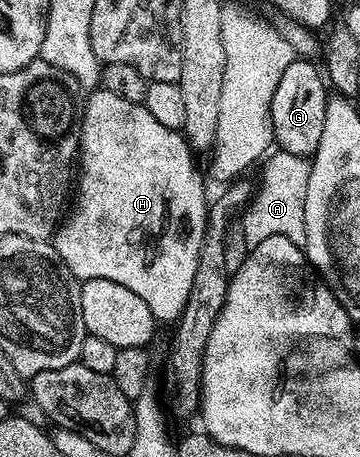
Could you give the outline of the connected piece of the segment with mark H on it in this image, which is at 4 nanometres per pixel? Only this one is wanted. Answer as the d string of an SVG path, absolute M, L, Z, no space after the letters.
M93 90L88 93L87 99L83 104L83 115L81 117L81 142L79 145L79 172L81 168L81 177L76 177L75 192L77 196L77 205L68 213L67 222L58 227L51 243L53 249L63 258L63 262L78 280L84 282L92 280L98 276L111 282L119 282L127 286L127 290L135 290L143 302L151 310L154 321L161 320L176 321L181 312L185 309L187 294L191 294L191 281L195 279L195 266L199 266L199 250L203 246L203 234L205 233L205 218L207 215L207 199L205 200L205 184L201 181L201 176L197 173L197 164L194 153L191 151L189 141L178 129L162 126L155 119L144 104L136 104L127 98L119 98L115 94L104 90Z

